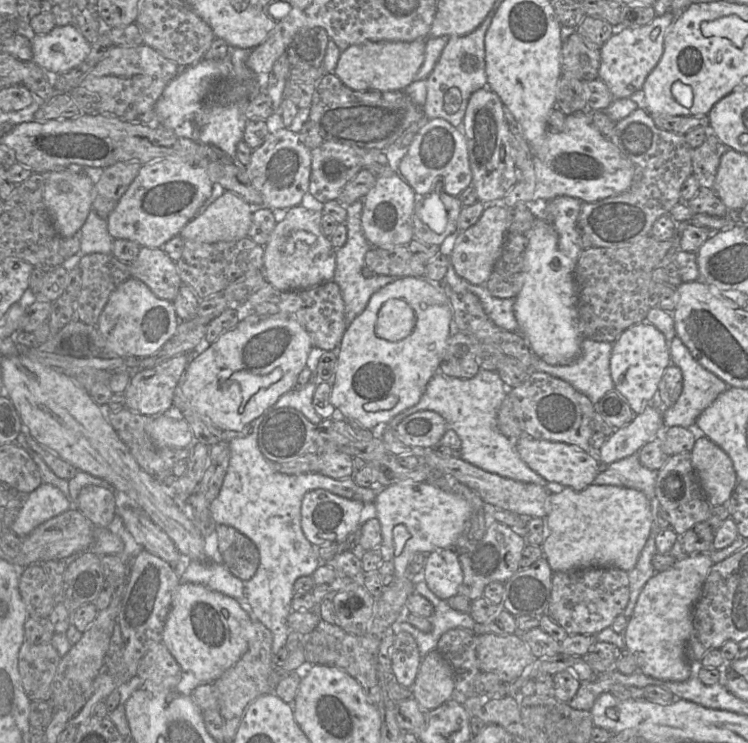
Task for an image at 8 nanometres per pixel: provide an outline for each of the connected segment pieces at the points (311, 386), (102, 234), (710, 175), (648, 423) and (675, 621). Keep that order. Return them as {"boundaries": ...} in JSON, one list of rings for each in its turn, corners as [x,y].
{"boundaries":[[[[316,371],[313,373],[312,379],[302,389],[292,389],[283,394],[277,402],[272,406],[273,410],[282,407],[294,408],[312,423],[319,424],[323,419],[316,413],[313,407],[313,396],[317,387],[318,379]]],[[[91,209],[80,229],[80,254],[112,254],[113,241],[108,232],[107,221]]],[[[710,133],[701,146],[692,150],[693,174],[701,187],[714,189],[720,159],[728,149],[730,147]]],[[[649,404],[642,413],[606,438],[599,449],[600,462],[609,465],[617,460],[636,454],[647,442],[659,436],[664,430],[662,412]]],[[[708,554],[689,555],[671,568],[656,572],[643,587],[628,625],[623,632],[627,650],[636,659],[638,669],[645,675],[672,682],[688,680],[695,670],[686,656],[694,610],[703,584],[713,565]]]]}

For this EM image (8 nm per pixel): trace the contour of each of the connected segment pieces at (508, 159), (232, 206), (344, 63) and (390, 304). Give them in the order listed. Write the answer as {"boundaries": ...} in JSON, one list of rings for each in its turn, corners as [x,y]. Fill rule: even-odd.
{"boundaries":[[[[491,89],[473,92],[463,119],[463,134],[467,141],[472,184],[480,202],[502,199],[518,181],[510,132],[505,120],[504,105]]],[[[214,184],[212,196],[205,202],[205,207],[180,231],[179,235],[184,240],[216,243],[234,241],[248,236],[253,207],[242,197]]],[[[425,40],[363,42],[341,51],[334,72],[352,90],[403,91],[415,80],[424,56]]],[[[390,299],[378,312],[376,335],[390,342],[398,342],[411,334],[416,324],[415,311],[400,299]]]]}

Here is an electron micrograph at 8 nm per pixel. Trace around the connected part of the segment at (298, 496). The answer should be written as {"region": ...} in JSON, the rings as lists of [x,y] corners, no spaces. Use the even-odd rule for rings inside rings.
{"region":[[[261,415],[247,424],[240,432],[226,432],[226,441],[229,443],[230,460],[222,487],[216,498],[210,503],[210,513],[215,524],[231,526],[247,536],[257,547],[260,555],[260,563],[254,576],[243,582],[234,576],[223,564],[212,561],[188,560],[185,569],[179,573],[181,582],[201,584],[211,590],[223,593],[234,599],[246,596],[256,620],[265,625],[273,635],[272,654],[277,653],[286,644],[290,631],[287,625],[287,617],[292,611],[291,601],[294,595],[294,582],[301,576],[311,576],[321,564],[317,547],[312,545],[304,535],[301,527],[301,505],[305,494],[315,489],[324,489],[338,496],[358,500],[366,503],[374,503],[377,495],[385,488],[365,488],[357,485],[353,478],[333,479],[319,472],[299,475],[287,475],[278,472],[275,464],[264,457],[258,445],[258,431],[260,424],[265,420]]]}

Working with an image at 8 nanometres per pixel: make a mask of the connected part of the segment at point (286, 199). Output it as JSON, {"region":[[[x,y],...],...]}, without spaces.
{"region":[[[283,127],[271,132],[266,141],[253,150],[246,170],[252,185],[261,194],[264,207],[287,210],[300,205],[304,194],[309,191],[311,150],[301,142],[298,133]]]}

